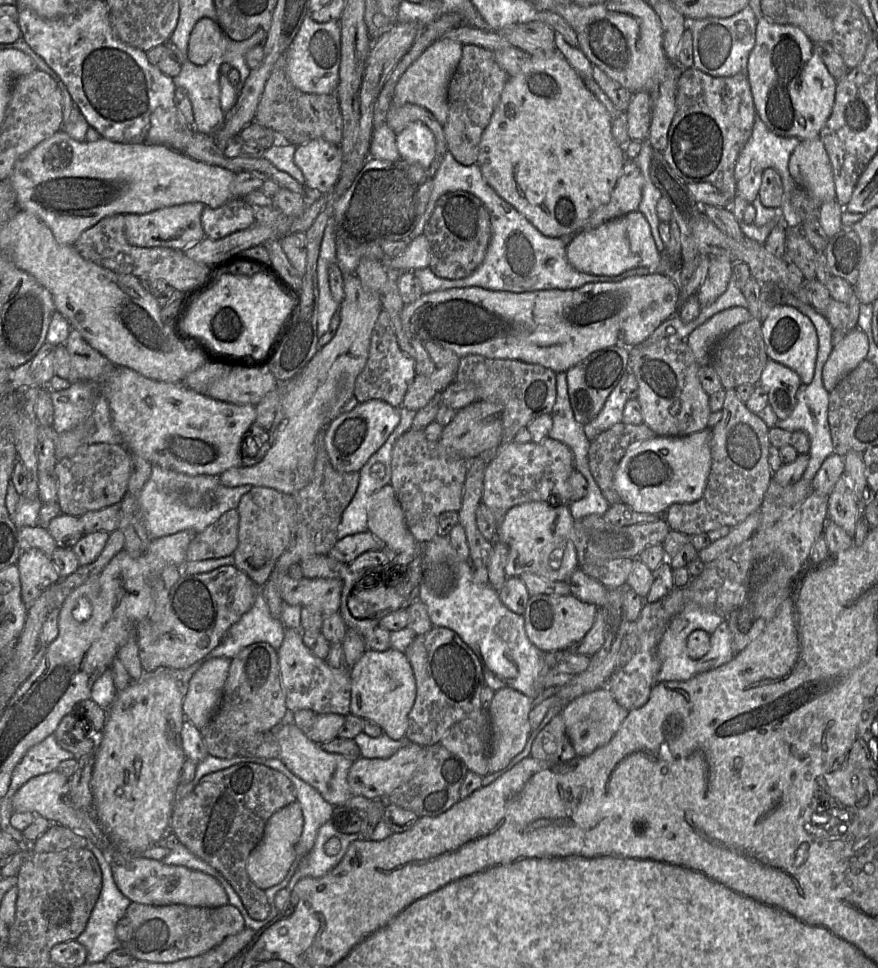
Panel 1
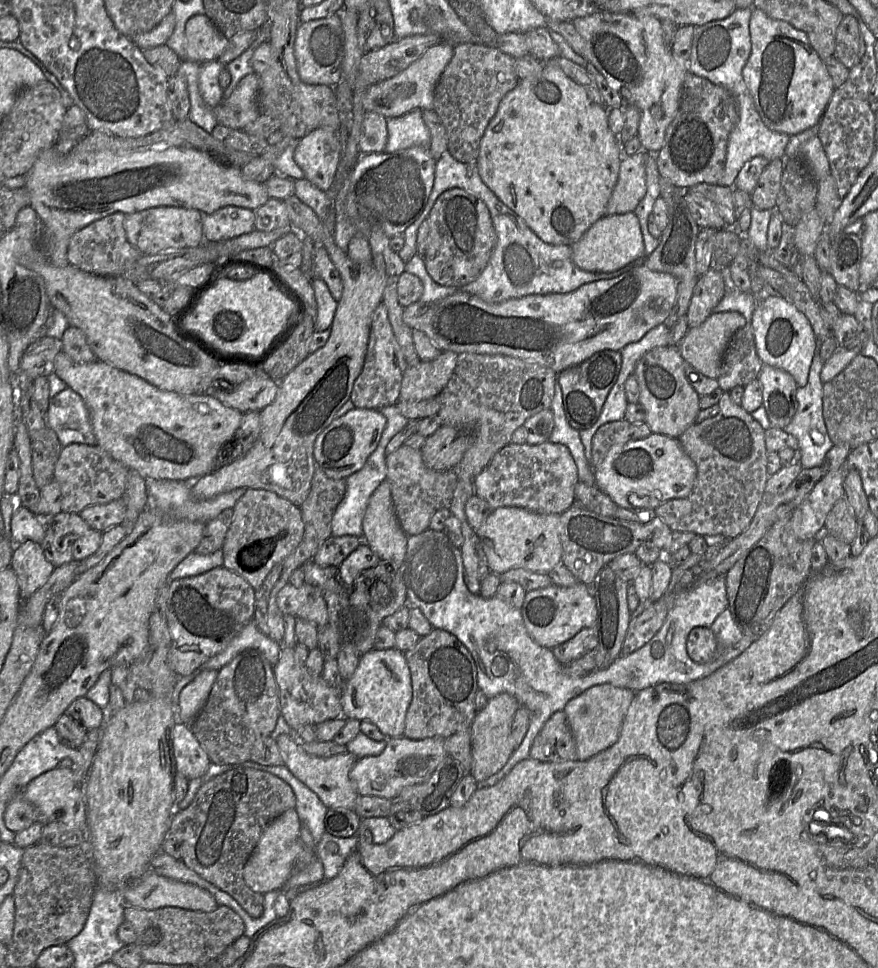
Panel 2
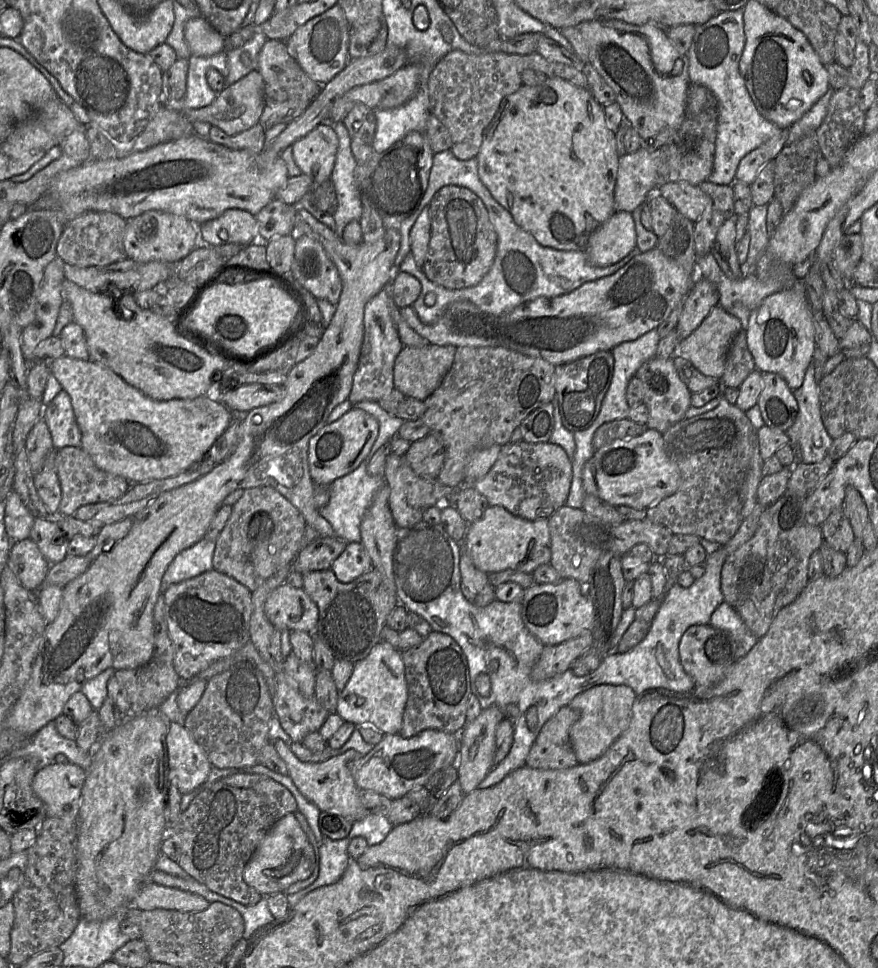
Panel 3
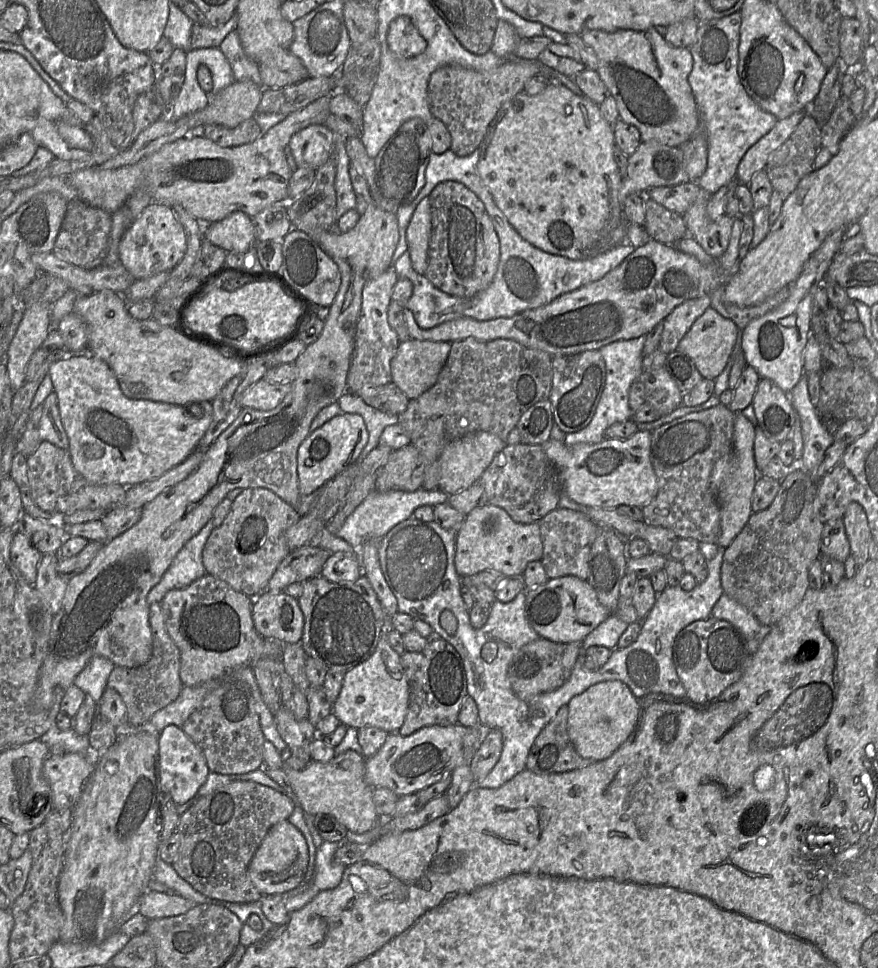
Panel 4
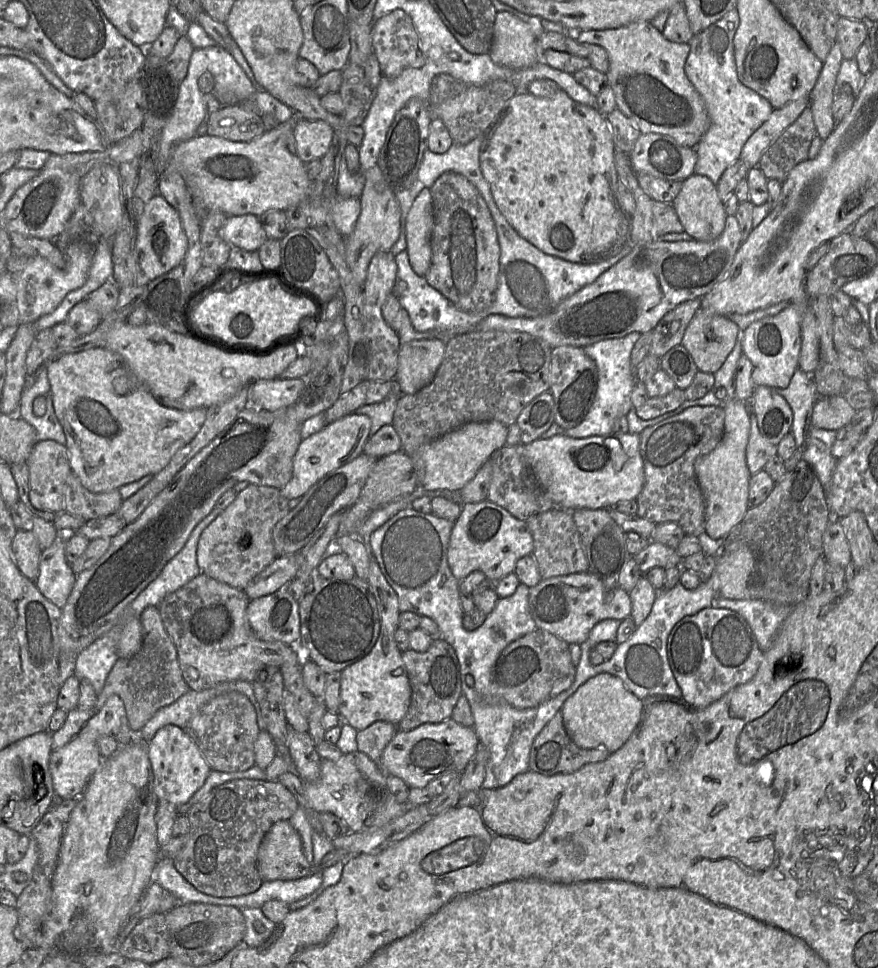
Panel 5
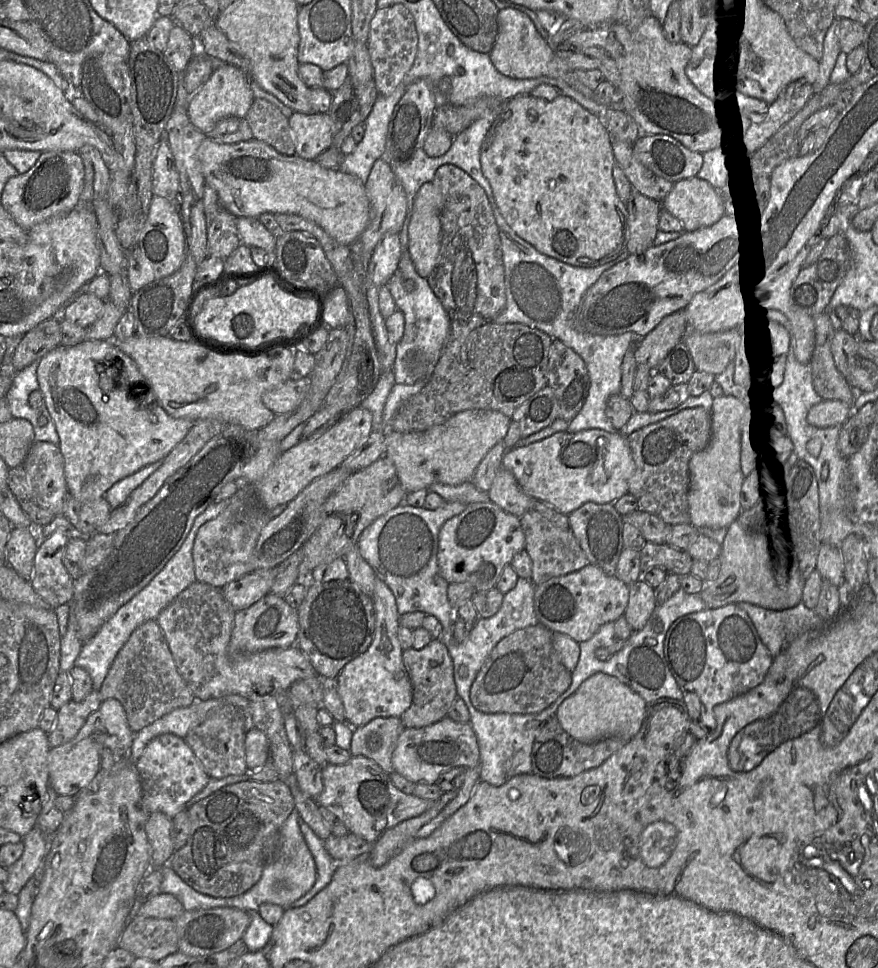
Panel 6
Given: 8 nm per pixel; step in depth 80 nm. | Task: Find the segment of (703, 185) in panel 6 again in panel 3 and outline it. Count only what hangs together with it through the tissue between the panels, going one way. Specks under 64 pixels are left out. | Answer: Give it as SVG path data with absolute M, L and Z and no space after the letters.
M725 220L717 232L710 254L717 260L722 271L733 280L744 277L742 266L737 260L737 240L735 221Z

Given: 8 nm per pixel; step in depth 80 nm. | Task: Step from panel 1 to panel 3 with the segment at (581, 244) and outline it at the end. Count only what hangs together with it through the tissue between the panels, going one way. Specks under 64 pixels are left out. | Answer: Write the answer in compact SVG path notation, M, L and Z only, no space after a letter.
M614 212L589 237L584 252L598 267L617 263L636 248L635 223L630 212Z

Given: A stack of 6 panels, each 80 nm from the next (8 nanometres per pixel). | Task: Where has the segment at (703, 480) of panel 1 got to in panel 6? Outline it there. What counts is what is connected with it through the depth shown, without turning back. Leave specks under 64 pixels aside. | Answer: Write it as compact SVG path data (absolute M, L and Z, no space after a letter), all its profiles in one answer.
M599 429L555 433L526 446L508 449L501 467L509 470L521 489L534 499L569 515L587 502L613 504L628 494L635 463L626 437Z

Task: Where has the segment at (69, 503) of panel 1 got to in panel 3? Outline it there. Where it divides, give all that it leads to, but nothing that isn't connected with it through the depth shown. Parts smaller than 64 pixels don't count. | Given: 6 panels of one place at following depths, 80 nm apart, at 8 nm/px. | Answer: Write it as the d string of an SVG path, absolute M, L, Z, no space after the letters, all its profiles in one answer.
M66 446L58 450L56 470L62 491L59 515L73 515L81 506L116 500L123 496L132 484L121 476L99 469L89 454L76 446Z

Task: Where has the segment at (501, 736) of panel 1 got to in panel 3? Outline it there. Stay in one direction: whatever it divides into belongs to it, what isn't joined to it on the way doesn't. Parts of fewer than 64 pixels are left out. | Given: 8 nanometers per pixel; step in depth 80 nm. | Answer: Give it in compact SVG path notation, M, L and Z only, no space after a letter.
M491 706L483 709L479 716L472 722L467 723L459 734L459 756L456 767L458 771L458 782L465 794L476 789L495 766L495 733L499 723L504 719L505 717L502 711L495 706Z

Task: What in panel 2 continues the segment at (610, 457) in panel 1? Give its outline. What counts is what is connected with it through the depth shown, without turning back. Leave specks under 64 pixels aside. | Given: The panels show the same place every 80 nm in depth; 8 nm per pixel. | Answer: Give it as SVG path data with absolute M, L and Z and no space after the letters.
M622 419L602 425L592 439L590 467L592 470L596 469L604 461L613 446L644 439L651 433L651 429L645 421L630 423Z

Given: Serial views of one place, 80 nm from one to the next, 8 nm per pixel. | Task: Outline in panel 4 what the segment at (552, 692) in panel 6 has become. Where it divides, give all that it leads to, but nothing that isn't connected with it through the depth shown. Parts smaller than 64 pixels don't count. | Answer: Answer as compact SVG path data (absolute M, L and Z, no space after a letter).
M539 637L523 646L508 668L508 679L515 695L522 700L553 691L570 677L581 650L581 643L556 643Z

